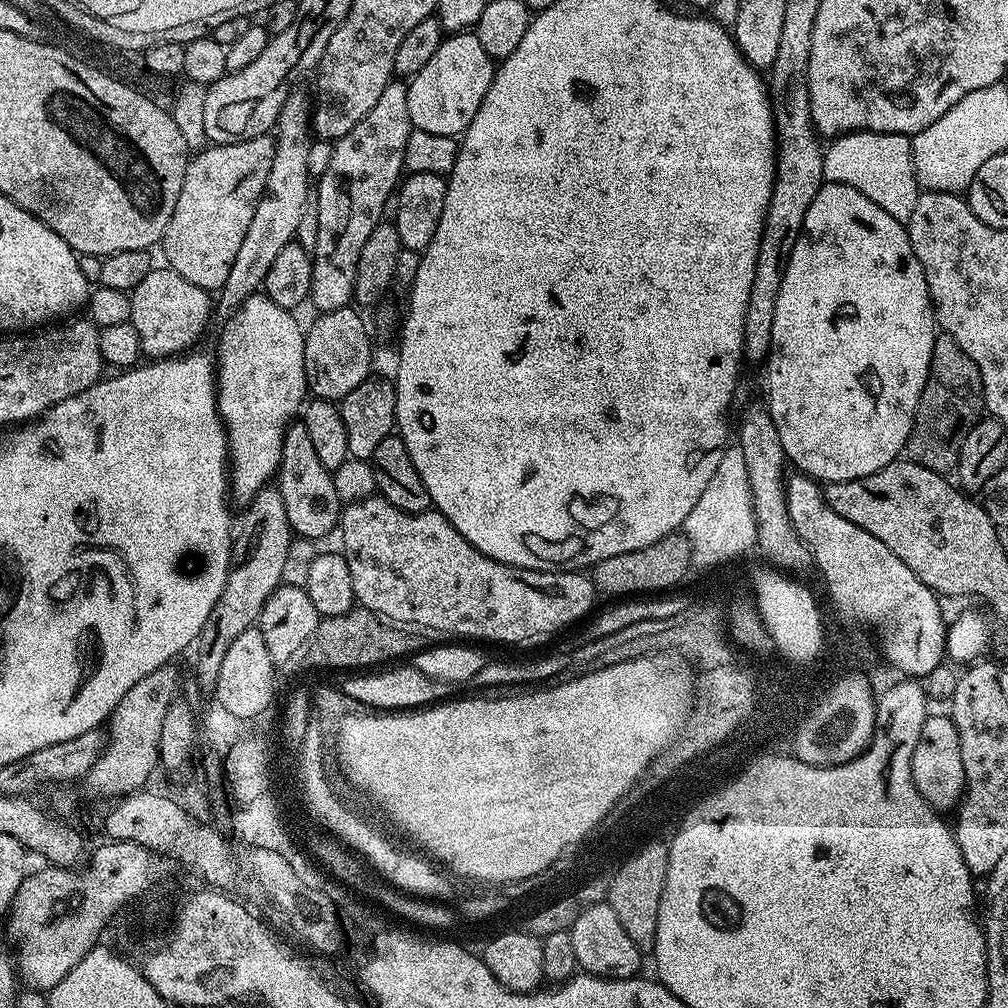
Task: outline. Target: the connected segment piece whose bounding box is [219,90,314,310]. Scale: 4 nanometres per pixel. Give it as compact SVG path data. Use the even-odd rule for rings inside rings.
M299 90L288 93L274 129L276 154L271 163L270 178L266 178L266 190L254 210L254 218L250 218L246 238L242 238L242 247L238 249L238 258L234 258L234 266L230 266L230 275L219 293L220 304L227 310L240 308L246 298L257 295L263 289L266 274L270 274L270 266L274 266L274 258L278 258L282 246L293 243L296 239L298 222L301 221L310 197L308 155L314 139L310 131L313 111L313 101L308 101L306 93Z

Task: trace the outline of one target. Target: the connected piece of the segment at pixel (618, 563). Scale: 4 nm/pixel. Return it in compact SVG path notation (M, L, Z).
M683 534L664 536L642 550L608 556L591 569L590 575L599 591L614 598L636 598L641 594L660 594L663 588L672 588L688 572L693 563L692 547Z

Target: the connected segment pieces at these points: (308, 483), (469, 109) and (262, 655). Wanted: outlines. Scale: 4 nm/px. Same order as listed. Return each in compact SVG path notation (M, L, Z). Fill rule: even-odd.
M303 422L288 425L282 442L282 458L278 473L280 497L286 502L286 518L297 537L320 542L323 536L337 531L342 502L334 490L332 472L318 459L310 439L310 430ZM280 480L280 481L279 481Z
M475 31L445 35L430 62L407 81L406 106L410 109L413 129L426 134L463 137L470 122L474 122L474 114L478 114L478 106L482 106L482 98L486 98L486 90L490 90L496 70L497 65L492 56L486 54Z
M259 627L247 628L226 650L226 659L222 661L222 670L218 673L218 682L214 700L226 706L230 713L237 715L240 721L248 722L260 716L272 704L272 679L277 669L266 650L266 638L262 638Z

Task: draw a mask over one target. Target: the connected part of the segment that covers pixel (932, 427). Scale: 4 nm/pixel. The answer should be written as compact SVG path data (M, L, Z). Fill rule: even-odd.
M937 335L928 377L916 407L916 421L908 435L907 455L930 470L951 473L960 457L962 442L966 442L966 434L970 434L973 426L982 419L984 411L984 391L978 366L974 366L970 354L958 346L955 338Z

